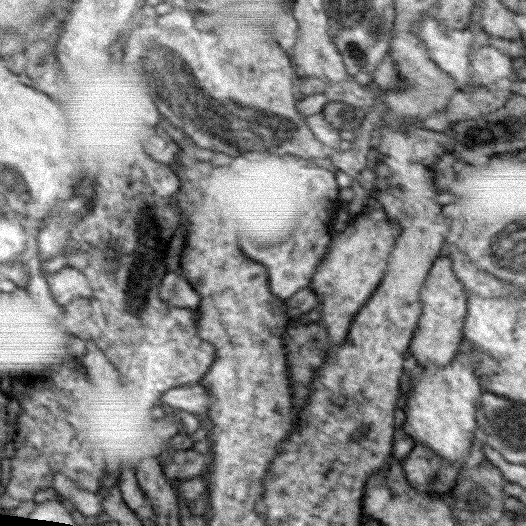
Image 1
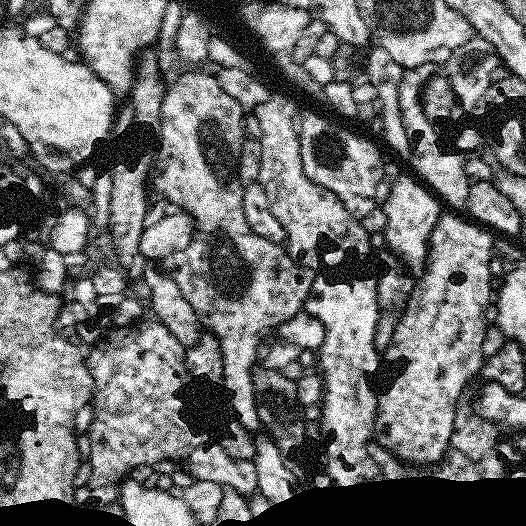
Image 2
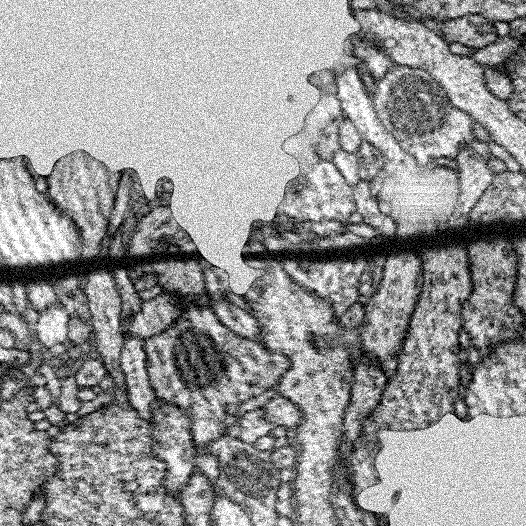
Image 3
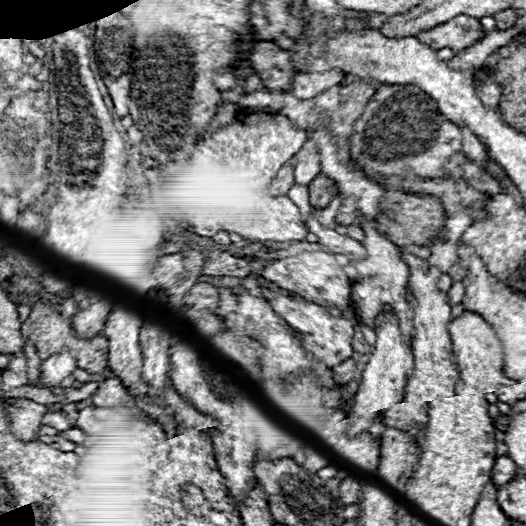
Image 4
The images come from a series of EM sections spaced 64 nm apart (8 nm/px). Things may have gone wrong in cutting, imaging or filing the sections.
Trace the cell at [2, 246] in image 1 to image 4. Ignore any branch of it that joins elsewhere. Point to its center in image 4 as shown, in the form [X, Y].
[57, 368]

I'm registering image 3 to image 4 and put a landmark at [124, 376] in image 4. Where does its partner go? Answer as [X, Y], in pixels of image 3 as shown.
[107, 362]

